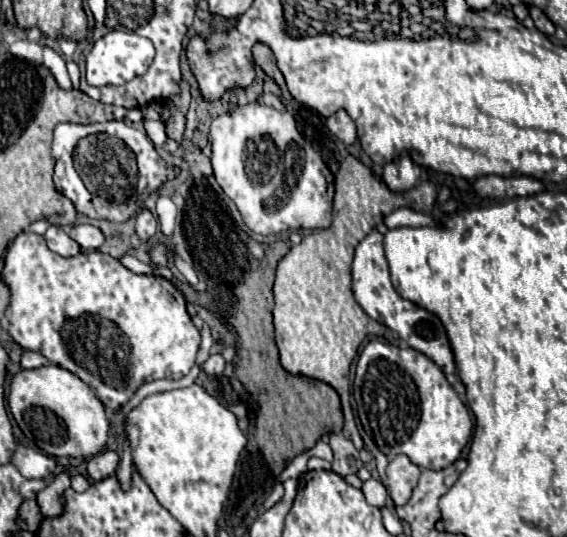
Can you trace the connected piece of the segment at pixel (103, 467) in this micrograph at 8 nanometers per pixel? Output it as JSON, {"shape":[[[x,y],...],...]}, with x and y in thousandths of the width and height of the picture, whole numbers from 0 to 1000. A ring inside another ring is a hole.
{"shape":[[[178,842],[171,849],[164,849],[157,860],[153,860],[153,879],[157,879],[157,890],[164,898],[175,898],[182,890],[192,890],[192,886],[203,886],[203,875],[206,875],[206,864],[210,864],[210,849],[206,842]]]}

